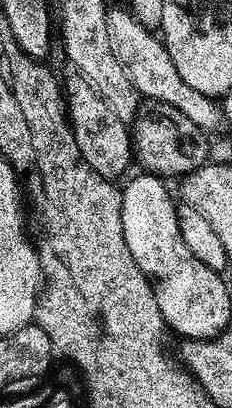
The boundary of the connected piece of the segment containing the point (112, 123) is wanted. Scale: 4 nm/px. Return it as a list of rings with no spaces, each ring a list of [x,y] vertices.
[[[72,72],[69,75],[65,82],[63,79],[62,94],[63,97],[64,94],[68,97],[66,117],[72,124],[74,140],[78,140],[78,152],[82,152],[82,160],[86,160],[86,164],[90,164],[90,168],[94,168],[94,172],[98,172],[103,178],[123,179],[129,173],[128,165],[133,165],[134,162],[129,127],[118,120],[118,116],[114,116],[110,108],[106,108],[96,89],[81,74]]]

